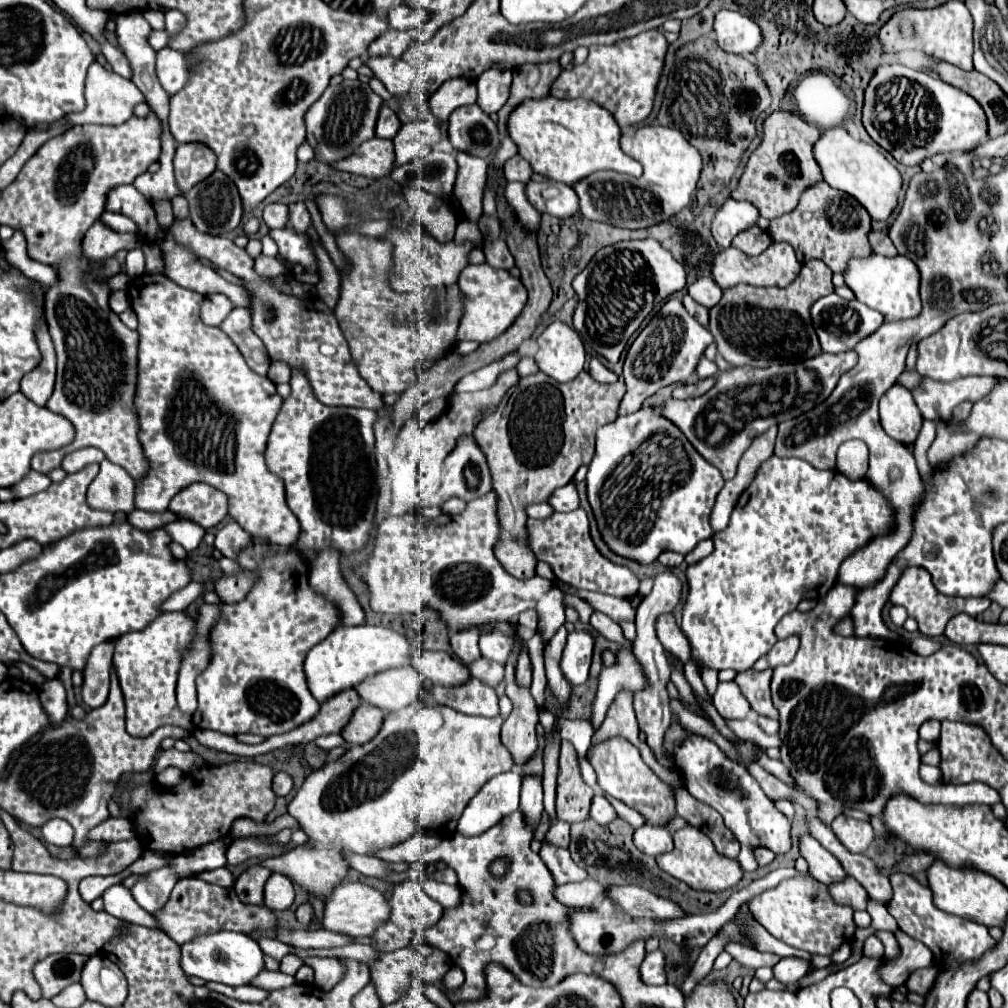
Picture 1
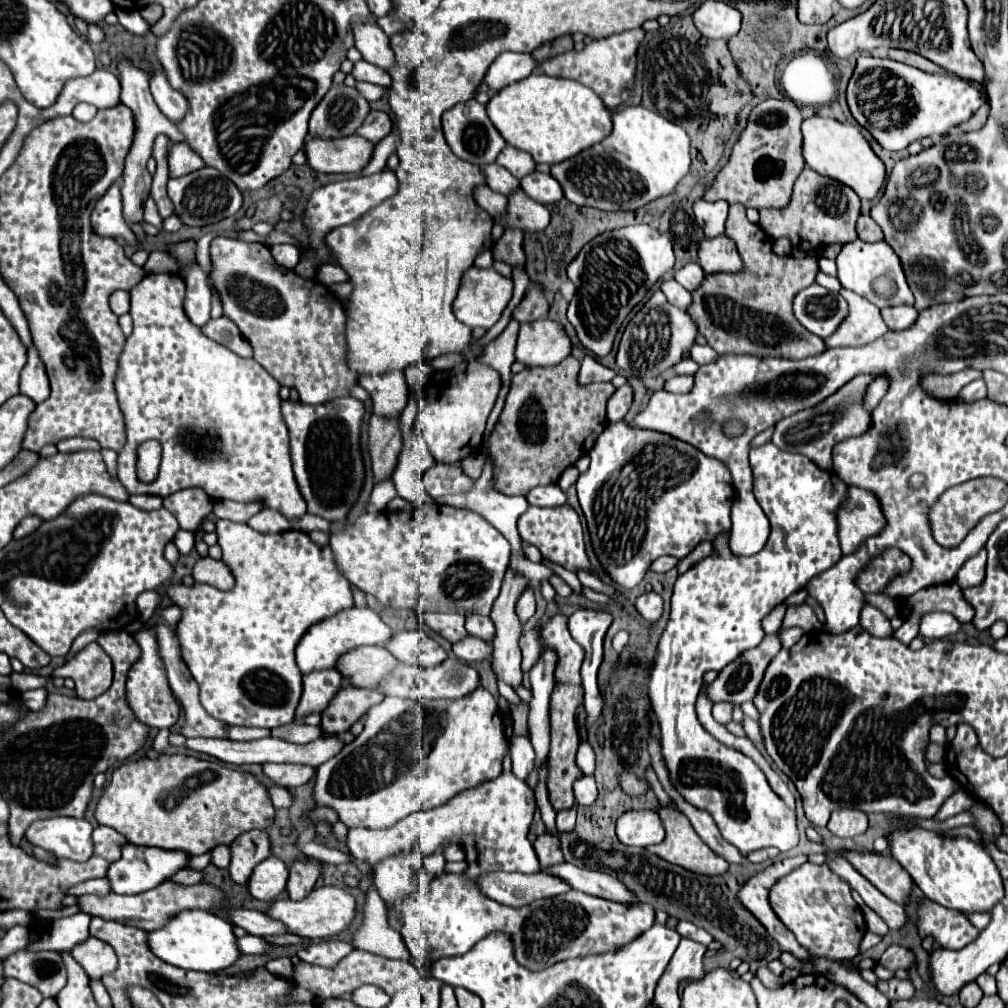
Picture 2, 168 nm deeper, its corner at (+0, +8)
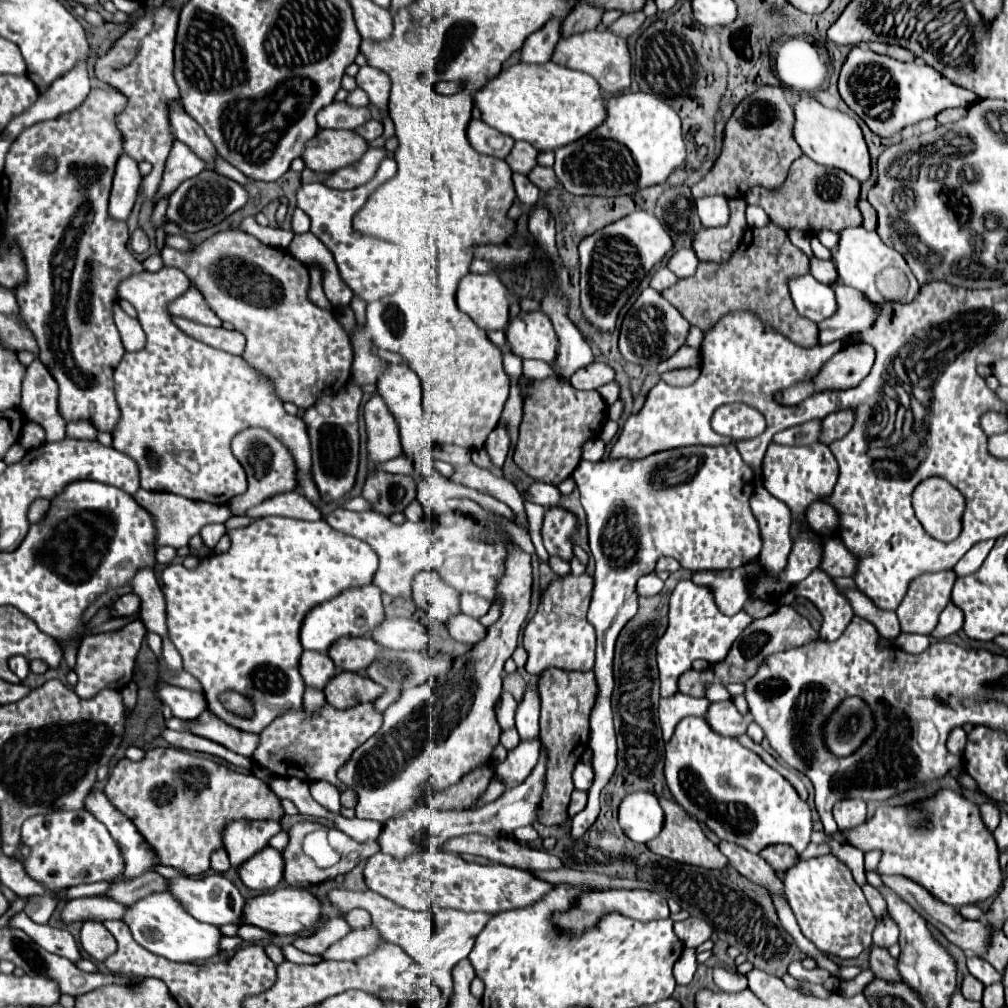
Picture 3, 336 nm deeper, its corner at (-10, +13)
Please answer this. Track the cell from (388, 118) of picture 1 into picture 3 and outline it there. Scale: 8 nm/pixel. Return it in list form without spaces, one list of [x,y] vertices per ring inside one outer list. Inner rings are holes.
[[[368,120],[368,122],[362,124],[360,128],[356,128],[356,132],[358,132],[362,138],[366,138],[368,142],[372,142],[372,140],[376,140],[378,136],[382,136],[384,126],[382,126],[380,120]]]

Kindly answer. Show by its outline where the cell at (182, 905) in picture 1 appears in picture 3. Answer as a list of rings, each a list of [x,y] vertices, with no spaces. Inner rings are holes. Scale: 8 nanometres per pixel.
[[[88,896],[88,898],[74,898],[66,904],[62,912],[62,920],[76,922],[76,920],[94,920],[94,922],[104,922],[104,920],[122,920],[126,914],[128,906],[122,906],[120,902],[114,902],[112,898],[106,896]]]

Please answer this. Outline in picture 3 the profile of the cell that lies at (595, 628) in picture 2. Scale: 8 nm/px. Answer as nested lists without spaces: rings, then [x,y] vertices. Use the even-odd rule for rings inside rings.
[[[734,444],[688,446],[678,450],[664,450],[658,454],[650,454],[650,458],[642,458],[642,460],[606,456],[596,464],[580,464],[574,470],[572,478],[576,480],[576,486],[582,496],[582,506],[586,510],[586,522],[588,522],[590,550],[596,560],[594,594],[592,594],[592,604],[588,610],[588,622],[594,626],[598,636],[596,666],[594,666],[594,674],[598,682],[598,698],[590,716],[590,744],[588,744],[594,750],[592,768],[596,772],[596,778],[592,788],[588,790],[588,806],[572,818],[572,836],[580,838],[598,816],[600,790],[610,780],[616,768],[616,736],[614,736],[612,708],[610,708],[610,696],[614,688],[612,658],[614,658],[614,644],[620,630],[638,610],[638,594],[636,594],[638,578],[654,572],[654,566],[658,558],[662,556],[676,558],[682,564],[682,568],[688,568],[692,572],[738,568],[760,554],[762,538],[758,530],[758,520],[754,518],[750,510],[750,496],[754,492],[754,474],[742,462],[742,456],[738,454]]]

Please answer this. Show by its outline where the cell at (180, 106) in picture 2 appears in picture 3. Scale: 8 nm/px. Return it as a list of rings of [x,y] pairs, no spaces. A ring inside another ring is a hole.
[[[170,102],[170,126],[174,130],[174,136],[188,144],[204,162],[206,168],[214,168],[212,160],[214,160],[214,146],[212,142],[206,138],[202,126],[198,126],[198,122],[194,122],[194,118],[190,118],[190,114],[186,114],[184,106],[178,102]]]

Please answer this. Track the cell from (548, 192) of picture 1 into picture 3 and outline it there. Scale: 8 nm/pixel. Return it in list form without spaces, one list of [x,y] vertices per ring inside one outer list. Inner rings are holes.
[[[534,166],[532,172],[528,174],[528,178],[542,192],[548,192],[548,190],[556,188],[556,184],[558,184],[558,180],[554,178],[554,170],[552,168],[544,168],[544,166]]]

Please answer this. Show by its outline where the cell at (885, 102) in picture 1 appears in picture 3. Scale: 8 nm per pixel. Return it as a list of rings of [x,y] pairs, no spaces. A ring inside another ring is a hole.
[[[860,46],[850,50],[848,60],[842,66],[838,90],[844,102],[868,124],[874,134],[882,138],[890,138],[892,134],[902,132],[906,126],[918,124],[922,120],[936,118],[946,108],[970,106],[980,100],[972,90],[954,86],[954,82],[938,74],[938,70],[932,66],[922,62],[900,62]]]

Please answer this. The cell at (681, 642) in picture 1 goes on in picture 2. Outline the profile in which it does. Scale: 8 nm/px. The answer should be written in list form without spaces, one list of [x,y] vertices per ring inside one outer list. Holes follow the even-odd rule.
[[[654,591],[650,593],[642,593],[636,601],[634,601],[636,611],[646,619],[646,621],[656,621],[662,615],[662,597]]]

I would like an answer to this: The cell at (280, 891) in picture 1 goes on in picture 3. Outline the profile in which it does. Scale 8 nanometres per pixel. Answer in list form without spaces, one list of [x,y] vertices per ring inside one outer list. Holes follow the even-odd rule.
[[[272,846],[254,854],[238,870],[242,882],[252,890],[274,890],[284,878],[284,858]]]

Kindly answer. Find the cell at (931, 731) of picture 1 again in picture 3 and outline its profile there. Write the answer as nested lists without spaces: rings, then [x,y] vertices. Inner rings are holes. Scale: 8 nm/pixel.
[[[958,726],[958,728],[954,728],[954,730],[950,732],[950,736],[948,736],[948,750],[950,750],[952,754],[960,756],[960,754],[964,752],[964,744],[966,744],[966,732]]]

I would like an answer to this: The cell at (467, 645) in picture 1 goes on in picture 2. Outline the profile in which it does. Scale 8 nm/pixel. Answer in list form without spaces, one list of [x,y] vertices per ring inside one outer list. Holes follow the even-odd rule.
[[[418,611],[420,619],[446,641],[456,643],[464,639],[468,633],[464,631],[464,615],[458,613],[434,613],[434,611]]]

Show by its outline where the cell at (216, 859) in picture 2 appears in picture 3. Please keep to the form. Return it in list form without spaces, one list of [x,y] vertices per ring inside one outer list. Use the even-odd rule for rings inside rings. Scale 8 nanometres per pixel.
[[[224,848],[216,850],[216,852],[212,854],[212,870],[216,870],[216,872],[226,872],[228,868],[230,868],[230,860],[228,860],[226,850],[224,850]]]

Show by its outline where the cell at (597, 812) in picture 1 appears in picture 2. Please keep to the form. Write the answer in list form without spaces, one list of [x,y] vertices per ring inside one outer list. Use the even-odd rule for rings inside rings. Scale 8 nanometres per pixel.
[[[582,775],[580,779],[574,781],[574,797],[576,805],[590,805],[596,801],[596,781],[594,775]]]

